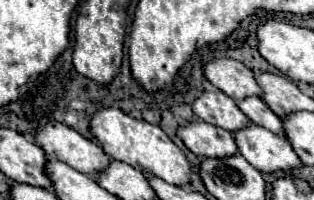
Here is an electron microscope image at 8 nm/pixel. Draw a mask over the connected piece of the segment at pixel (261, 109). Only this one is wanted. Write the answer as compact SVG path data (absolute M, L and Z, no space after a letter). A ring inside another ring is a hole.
M248 96L248 98L242 98L236 102L236 106L258 126L264 126L268 128L270 132L274 134L284 134L284 128L282 128L282 120L272 112L268 110L268 106L262 102L260 96Z

